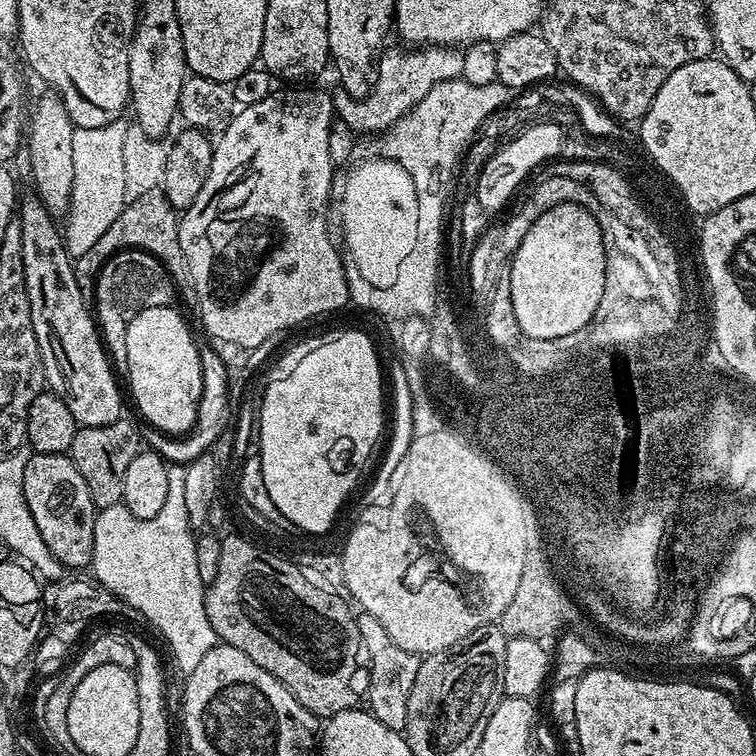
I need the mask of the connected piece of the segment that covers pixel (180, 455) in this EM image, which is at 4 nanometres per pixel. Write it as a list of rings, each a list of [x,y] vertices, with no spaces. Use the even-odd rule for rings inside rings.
[[[200,332],[195,335],[196,349],[199,352],[199,364],[202,366],[202,398],[199,399],[199,412],[196,415],[194,432],[187,436],[173,438],[160,429],[148,426],[141,431],[143,443],[151,450],[159,453],[169,463],[187,464],[196,457],[205,455],[216,440],[225,432],[232,422],[230,414],[230,398],[228,396],[228,376],[230,370],[226,360],[216,352],[216,347],[207,333]]]

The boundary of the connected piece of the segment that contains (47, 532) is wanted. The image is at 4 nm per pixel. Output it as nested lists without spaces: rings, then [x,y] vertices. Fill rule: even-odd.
[[[32,454],[25,470],[24,494],[34,526],[38,526],[38,534],[42,534],[42,542],[46,542],[50,554],[54,554],[65,569],[87,569],[92,563],[94,522],[98,509],[90,498],[86,478],[78,474],[71,455]]]

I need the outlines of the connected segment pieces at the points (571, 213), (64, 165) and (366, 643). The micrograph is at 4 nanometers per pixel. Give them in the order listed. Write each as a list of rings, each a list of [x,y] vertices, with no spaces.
[[[559,204],[554,210],[546,210],[534,226],[530,226],[522,246],[514,254],[508,276],[510,294],[513,295],[514,315],[521,333],[530,340],[548,340],[562,338],[580,330],[591,321],[591,316],[601,301],[603,283],[606,281],[606,254],[603,236],[605,229],[600,228],[593,213],[582,204]]]
[[[44,90],[36,105],[33,108],[31,105],[30,119],[26,124],[26,152],[27,148],[35,195],[39,196],[53,218],[63,217],[70,206],[74,186],[74,125],[57,92]]]
[[[361,611],[356,616],[356,625],[360,635],[360,646],[363,655],[366,657],[366,668],[368,664],[368,704],[373,716],[382,722],[382,726],[390,726],[390,730],[403,733],[406,726],[406,706],[410,706],[410,689],[414,687],[414,678],[418,675],[418,666],[421,657],[415,652],[402,650],[386,634],[382,622],[374,618],[374,614]]]

